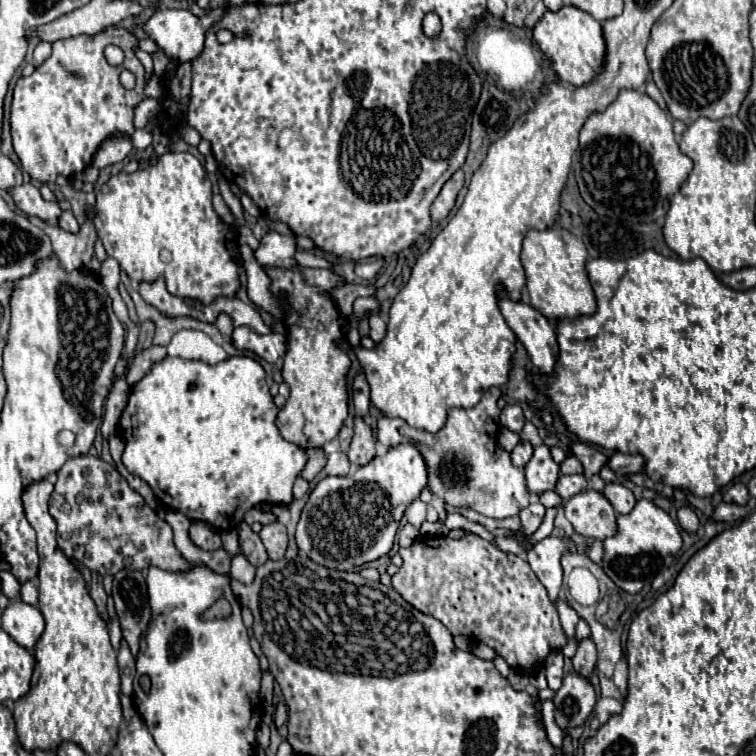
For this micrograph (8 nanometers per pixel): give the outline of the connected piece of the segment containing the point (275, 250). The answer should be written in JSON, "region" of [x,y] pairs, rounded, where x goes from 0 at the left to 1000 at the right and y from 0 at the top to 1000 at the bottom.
{"region":[[[354,306],[349,316],[344,319],[341,332],[336,335],[344,351],[370,351],[370,353],[386,353],[392,332],[392,311],[373,311],[368,306]]]}

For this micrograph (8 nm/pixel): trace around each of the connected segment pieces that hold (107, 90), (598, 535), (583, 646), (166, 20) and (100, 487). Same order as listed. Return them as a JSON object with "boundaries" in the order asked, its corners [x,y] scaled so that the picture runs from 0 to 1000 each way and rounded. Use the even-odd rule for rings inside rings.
{"boundaries":[[[[151,36],[132,49],[74,54],[63,81],[48,89],[40,102],[21,107],[13,149],[16,187],[29,224],[42,237],[53,242],[71,242],[77,231],[93,237],[122,216],[138,187],[177,179],[177,144],[193,131],[190,89],[177,65],[183,65],[183,49],[164,36]],[[146,57],[159,60],[167,73],[159,89],[146,89],[138,75],[138,65]],[[164,91],[175,94],[183,104],[175,120],[167,120],[156,107]],[[95,97],[106,97],[106,102],[95,102]]],[[[770,649],[746,665],[749,687],[765,708],[780,713],[802,713],[815,702],[815,676],[791,649]]],[[[772,845],[770,851],[765,851],[765,861],[757,869],[757,880],[759,888],[775,898],[780,898],[786,882],[788,882],[788,856],[780,845]]],[[[217,12],[217,15],[206,15],[198,22],[190,41],[196,44],[198,52],[204,52],[212,60],[212,65],[222,73],[225,81],[238,86],[238,83],[257,81],[267,70],[272,41],[294,22],[294,17],[296,17],[294,12],[275,12],[275,17],[267,25],[262,25],[251,15],[243,15],[243,12]]],[[[108,602],[85,612],[66,660],[66,679],[79,697],[79,726],[132,761],[153,761],[161,750],[188,755],[201,747],[228,758],[251,755],[251,742],[230,724],[228,700],[169,644],[151,615],[130,604]]]]}

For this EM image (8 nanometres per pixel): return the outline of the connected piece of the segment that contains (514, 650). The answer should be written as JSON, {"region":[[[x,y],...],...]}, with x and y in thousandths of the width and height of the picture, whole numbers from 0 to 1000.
{"region":[[[614,708],[608,713],[595,710],[558,710],[540,726],[529,726],[534,739],[526,758],[519,763],[519,776],[553,808],[585,821],[585,827],[603,843],[614,840],[624,848],[638,848],[651,856],[667,874],[688,890],[709,890],[714,874],[735,858],[743,858],[751,845],[743,835],[738,808],[722,787],[720,774],[701,753],[698,742],[685,734],[656,726],[648,716],[632,708]]]}

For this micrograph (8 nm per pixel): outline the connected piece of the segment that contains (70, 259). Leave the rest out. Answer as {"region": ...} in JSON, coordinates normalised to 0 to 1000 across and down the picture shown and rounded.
{"region":[[[37,286],[42,296],[49,296],[58,308],[66,313],[71,335],[82,351],[85,358],[101,358],[111,353],[111,345],[124,337],[124,319],[127,319],[127,303],[122,298],[122,290],[116,290],[106,308],[85,308],[79,300],[69,300],[49,287]]]}

